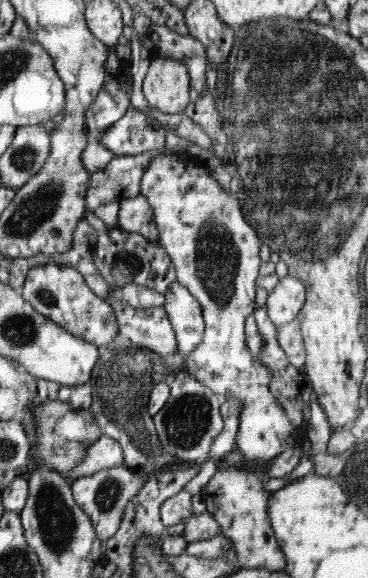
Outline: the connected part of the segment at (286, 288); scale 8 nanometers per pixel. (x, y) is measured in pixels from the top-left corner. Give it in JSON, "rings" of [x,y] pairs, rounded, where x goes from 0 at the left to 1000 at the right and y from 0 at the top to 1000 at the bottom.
{"rings":[[[785,474],[750,490],[750,497],[728,505],[723,535],[734,555],[750,566],[766,566],[807,552],[832,519],[832,497],[815,483]]]}

